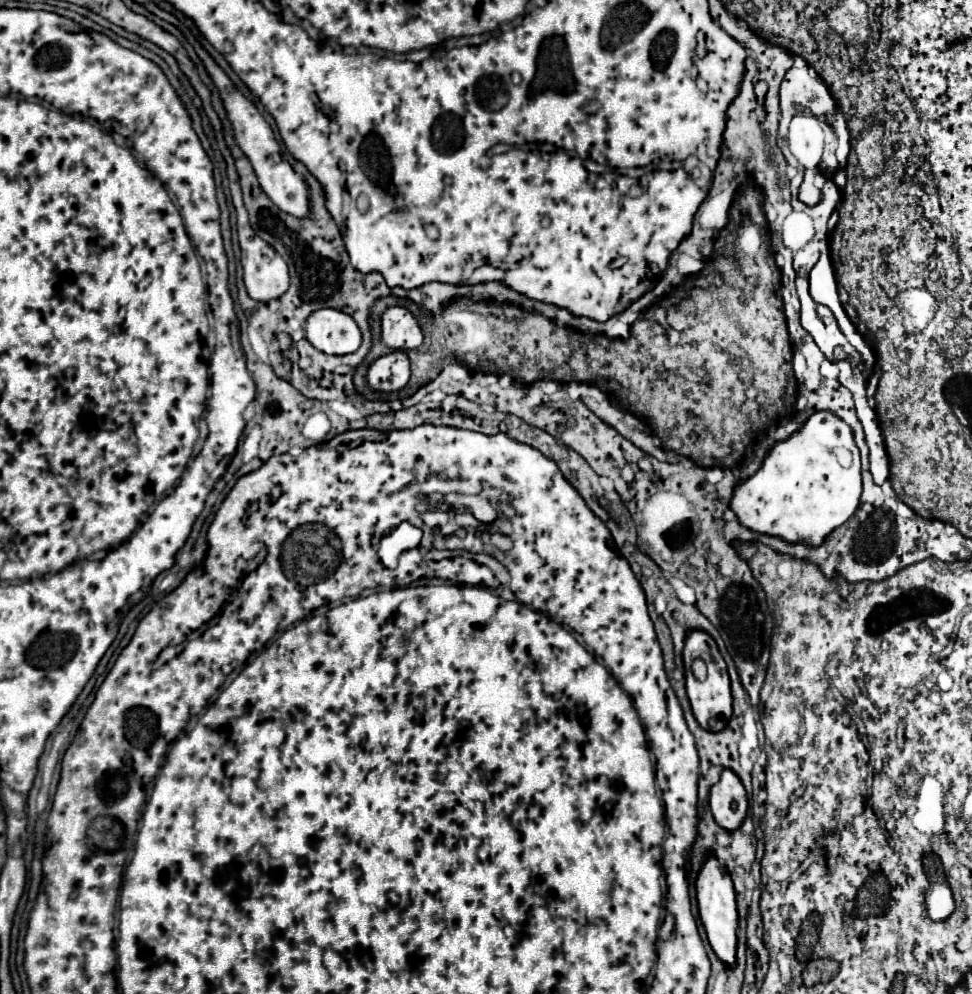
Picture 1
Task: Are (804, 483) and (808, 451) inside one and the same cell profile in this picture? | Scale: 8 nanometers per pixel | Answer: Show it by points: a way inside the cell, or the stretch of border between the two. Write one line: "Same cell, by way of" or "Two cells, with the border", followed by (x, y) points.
Same cell, by way of (800, 467)

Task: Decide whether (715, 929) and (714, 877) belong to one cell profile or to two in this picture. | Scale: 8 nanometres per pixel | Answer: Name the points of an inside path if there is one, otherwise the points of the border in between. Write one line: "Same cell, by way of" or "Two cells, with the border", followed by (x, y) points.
Same cell, by way of (716, 903)

